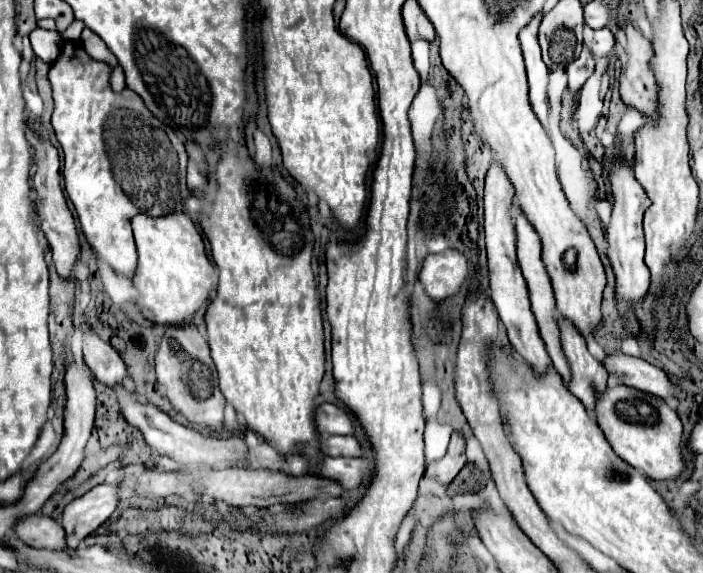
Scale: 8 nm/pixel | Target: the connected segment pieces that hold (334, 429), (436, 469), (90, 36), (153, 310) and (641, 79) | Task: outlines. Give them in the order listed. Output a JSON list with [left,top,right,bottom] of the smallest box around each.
[[316,403,356,435],[426,433,466,487],[80,29,118,67],[132,213,218,325],[620,25,658,115]]

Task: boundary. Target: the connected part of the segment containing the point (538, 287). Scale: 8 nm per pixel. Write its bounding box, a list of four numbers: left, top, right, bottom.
[516,211,572,385]

